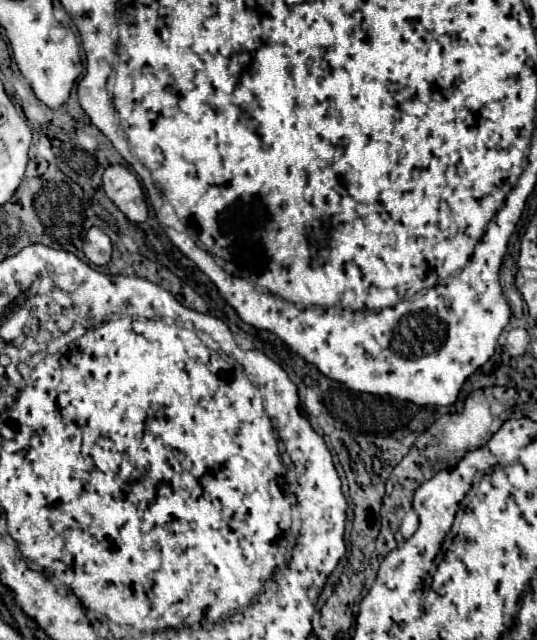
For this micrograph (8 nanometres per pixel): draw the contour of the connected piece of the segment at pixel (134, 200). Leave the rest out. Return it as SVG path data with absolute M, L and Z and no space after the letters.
M110 165L104 171L104 191L112 203L134 223L142 223L148 217L148 205L144 191L132 171L122 165Z

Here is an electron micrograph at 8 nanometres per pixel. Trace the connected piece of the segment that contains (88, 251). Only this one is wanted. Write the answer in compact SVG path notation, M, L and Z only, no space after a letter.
M92 227L92 229L88 229L88 233L84 237L82 251L94 265L106 265L112 255L112 243L100 227Z

